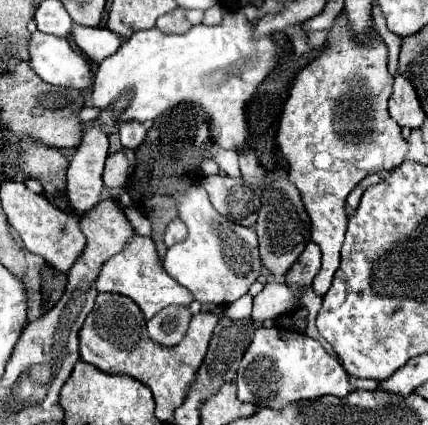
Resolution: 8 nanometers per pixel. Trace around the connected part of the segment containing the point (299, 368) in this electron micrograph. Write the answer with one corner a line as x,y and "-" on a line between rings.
258,327
238,369
238,397
256,407
280,409
292,401
316,399
322,395
344,397
350,391
350,375
336,357
328,355
316,339
284,327

